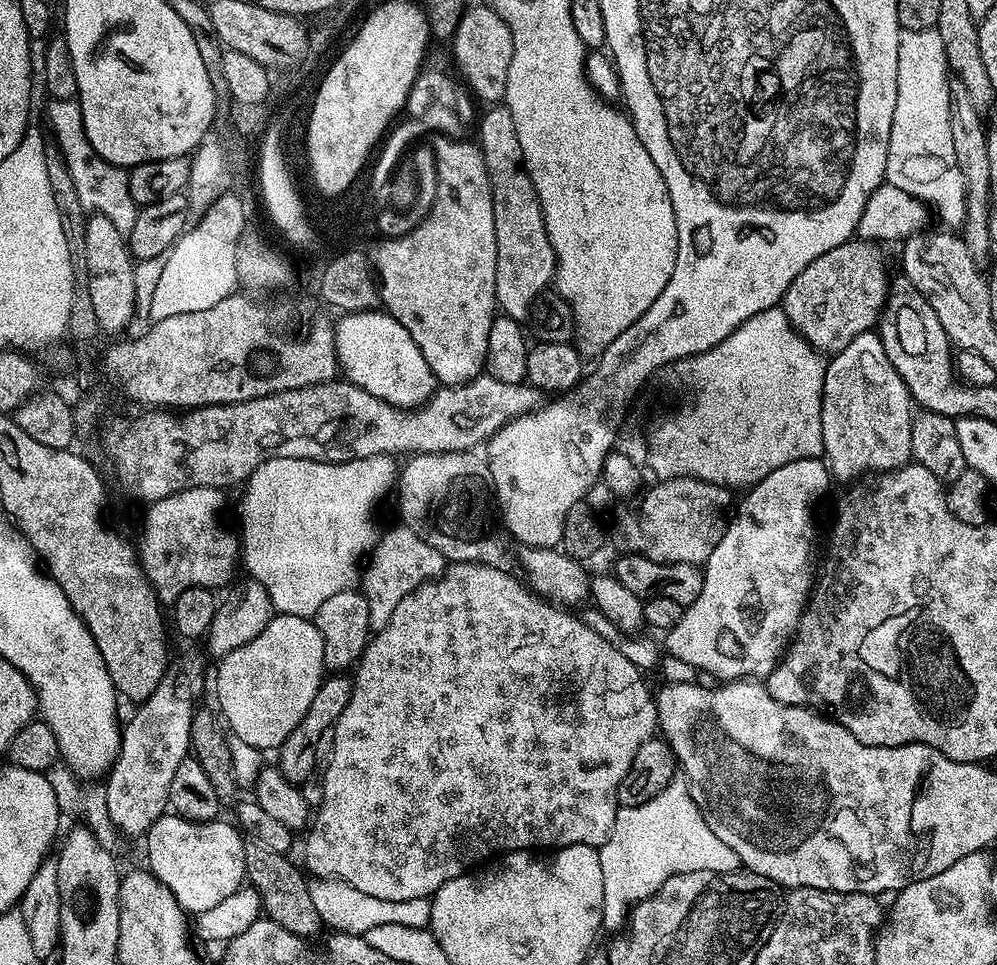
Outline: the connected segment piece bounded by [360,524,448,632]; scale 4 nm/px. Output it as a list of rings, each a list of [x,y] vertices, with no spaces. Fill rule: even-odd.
[[[396,524],[396,527],[388,532],[381,533],[367,564],[360,578],[360,588],[367,599],[367,605],[370,606],[372,631],[377,632],[390,622],[391,615],[406,594],[412,593],[418,585],[439,577],[447,567],[448,561],[442,552],[430,546],[423,536],[406,525]]]

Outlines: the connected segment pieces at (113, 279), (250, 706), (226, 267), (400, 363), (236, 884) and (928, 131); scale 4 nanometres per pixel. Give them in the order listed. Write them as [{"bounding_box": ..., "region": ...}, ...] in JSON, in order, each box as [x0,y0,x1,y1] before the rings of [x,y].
[{"bounding_box":[84,214,136,333],"region":[[[95,214],[87,217],[84,224],[84,272],[90,290],[90,303],[94,305],[94,318],[98,318],[101,333],[120,332],[136,316],[134,296],[134,261],[128,251],[128,242],[125,233],[120,232],[114,222],[105,216]]]},{"bounding_box":[216,615,326,752],"region":[[[275,615],[261,634],[238,650],[221,657],[217,664],[216,696],[225,723],[236,738],[261,752],[268,752],[270,748],[279,749],[280,744],[305,717],[326,672],[322,636],[311,619],[298,615]]]},{"bounding_box":[149,192,246,321],"region":[[[227,192],[179,237],[165,255],[164,271],[150,306],[149,317],[153,321],[189,313],[190,310],[206,310],[222,298],[235,293],[239,285],[237,242],[246,230],[245,224],[246,212],[243,202],[234,192]]]},{"bounding_box":[334,310,438,408],"region":[[[383,310],[350,312],[339,319],[334,324],[336,363],[347,379],[395,408],[418,408],[431,398],[438,381],[429,373],[426,358],[422,358],[422,350],[418,350],[414,338],[410,338],[402,322]]]},{"bounding_box":[145,812,248,914],"region":[[[165,812],[145,833],[147,867],[172,892],[185,913],[199,914],[210,910],[210,906],[218,906],[222,898],[230,898],[245,881],[248,872],[245,837],[234,824],[222,821],[192,821]]]},{"bounding_box":[884,27,966,230],"region":[[[936,27],[926,30],[903,30],[898,38],[898,102],[894,106],[894,122],[890,130],[890,146],[884,171],[887,183],[898,186],[912,195],[933,213],[940,215],[941,225],[956,230],[964,223],[966,214],[966,190],[964,175],[958,170],[958,158],[954,158],[954,137],[950,135],[950,69],[946,62],[946,50],[942,50],[942,38]]]}]

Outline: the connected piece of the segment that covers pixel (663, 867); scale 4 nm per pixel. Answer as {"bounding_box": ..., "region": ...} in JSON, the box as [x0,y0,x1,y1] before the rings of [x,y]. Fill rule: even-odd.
{"bounding_box":[599,774,739,886],"region":[[[683,774],[673,776],[672,781],[650,802],[642,802],[642,806],[620,808],[616,813],[616,821],[610,830],[606,843],[599,845],[602,862],[602,882],[604,884],[656,884],[662,886],[666,878],[683,872],[694,870],[719,869],[724,862],[739,863],[735,847],[729,841],[718,838],[714,830],[706,822],[694,798],[688,793],[688,783]]]}

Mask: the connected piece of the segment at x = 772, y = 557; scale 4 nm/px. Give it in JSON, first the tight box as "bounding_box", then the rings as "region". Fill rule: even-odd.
{"bounding_box":[662,459,830,682],"region":[[[823,459],[799,460],[798,462],[786,462],[786,466],[778,466],[778,470],[766,474],[766,478],[762,478],[743,493],[744,501],[741,504],[739,501],[734,515],[729,519],[728,528],[722,534],[722,542],[718,542],[718,546],[714,546],[707,564],[703,565],[702,594],[698,594],[698,598],[694,598],[694,602],[685,607],[681,620],[663,637],[662,644],[668,654],[676,655],[701,673],[704,671],[709,672],[712,676],[720,676],[716,678],[724,682],[745,678],[766,678],[776,669],[796,627],[800,624],[800,615],[803,614],[804,605],[807,604],[808,597],[814,587],[814,568],[812,572],[811,566],[808,565],[808,559],[812,556],[812,507],[819,502],[820,495],[827,490],[828,480],[830,481],[829,466]]]}

